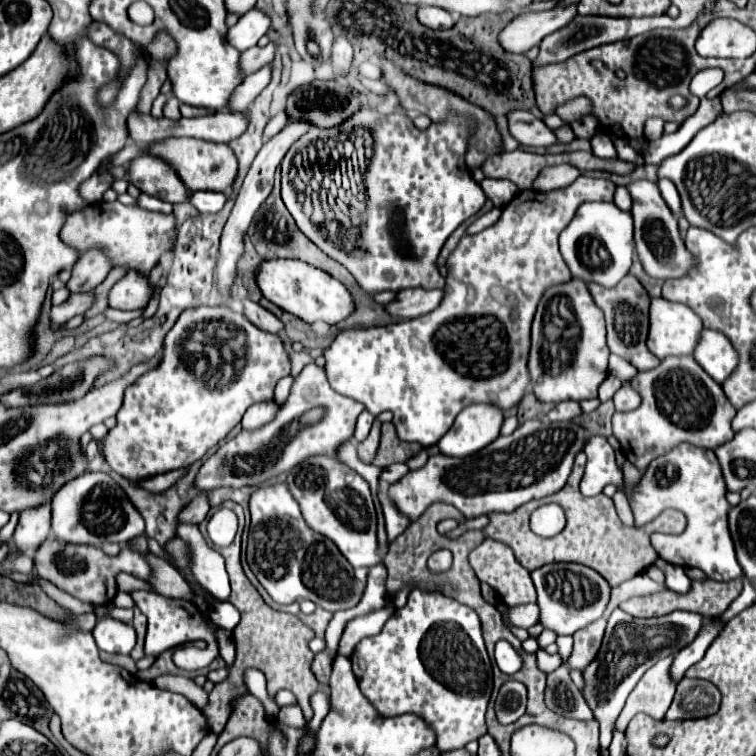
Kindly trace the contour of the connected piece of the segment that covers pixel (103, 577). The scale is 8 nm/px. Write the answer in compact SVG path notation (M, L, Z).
M47 537L43 545L39 545L35 555L35 571L41 579L51 581L61 591L91 603L91 605L105 605L115 597L115 577L123 573L131 573L133 577L147 579L151 575L151 567L147 565L145 557L137 551L121 549L119 555L109 557L95 545L63 545L63 541L55 541L55 537Z

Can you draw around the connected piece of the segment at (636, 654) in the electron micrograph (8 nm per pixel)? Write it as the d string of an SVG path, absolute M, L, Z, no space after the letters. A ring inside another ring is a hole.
M615 609L607 621L601 649L597 657L583 669L583 697L591 707L595 720L599 721L599 745L609 749L615 729L615 719L619 717L627 695L633 691L641 675L653 667L659 659L679 653L687 643L695 639L699 627L703 625L701 613L691 611L673 611L661 619L635 619L621 609ZM625 661L625 663L623 663ZM609 685L611 691L609 692Z

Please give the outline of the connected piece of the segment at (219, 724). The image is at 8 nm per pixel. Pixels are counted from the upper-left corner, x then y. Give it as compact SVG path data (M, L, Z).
M219 549L219 553L225 557L225 565L227 565L227 573L231 579L231 595L229 595L229 603L233 603L239 613L241 613L241 621L235 627L235 661L229 669L229 675L225 681L217 683L209 695L207 705L201 709L203 715L209 721L209 727L213 733L221 733L223 725L227 723L227 717L231 715L231 705L235 703L235 697L243 697L249 695L249 689L245 685L245 671L247 669L259 669L265 673L267 677L267 693L271 699L275 699L277 691L281 689L289 689L295 697L299 707L303 709L305 719L309 721L313 717L313 709L311 709L311 695L317 691L325 691L325 687L315 679L313 671L311 671L311 663L313 663L313 651L309 649L309 641L315 637L313 629L309 625L305 625L299 617L283 613L283 611L275 611L271 609L263 597L259 595L259 591L251 585L251 581L245 577L239 555L241 551L235 549Z

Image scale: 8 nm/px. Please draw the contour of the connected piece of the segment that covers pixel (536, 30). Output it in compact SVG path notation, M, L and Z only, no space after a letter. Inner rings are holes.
M577 5L519 15L499 33L497 41L505 53L525 53L531 47L539 45L539 41L545 35L565 27L575 15L577 15Z

